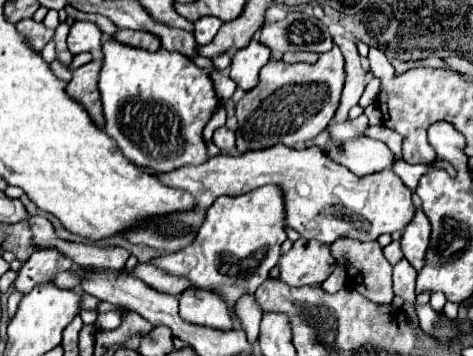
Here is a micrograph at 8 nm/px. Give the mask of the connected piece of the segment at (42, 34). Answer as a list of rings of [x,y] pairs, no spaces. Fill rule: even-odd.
[[[34,20],[18,22],[16,30],[26,38],[26,42],[30,44],[30,48],[34,48],[34,52],[40,52],[44,48],[44,44],[54,36],[54,30],[48,30],[48,28],[44,28],[44,24],[38,24]]]

